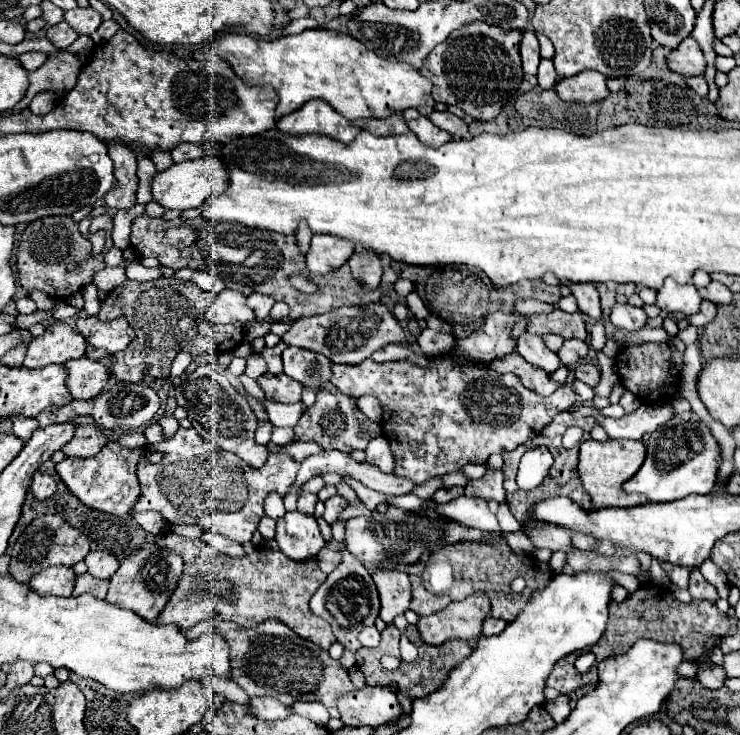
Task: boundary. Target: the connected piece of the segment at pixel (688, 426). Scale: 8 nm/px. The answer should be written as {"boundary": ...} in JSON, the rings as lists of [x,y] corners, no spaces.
{"boundary":[[[692,412],[674,414],[666,424],[652,432],[648,440],[648,456],[642,468],[630,480],[626,480],[622,488],[626,492],[642,492],[648,496],[648,500],[660,502],[680,500],[692,492],[708,494],[714,490],[718,480],[718,460],[720,446],[710,434],[710,428]]]}

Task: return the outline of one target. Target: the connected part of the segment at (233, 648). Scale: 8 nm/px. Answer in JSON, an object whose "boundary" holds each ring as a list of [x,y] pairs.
{"boundary":[[[208,620],[200,622],[186,632],[188,640],[196,640],[202,634],[216,628],[218,634],[230,646],[230,678],[236,682],[248,696],[272,696],[284,706],[294,702],[322,702],[324,706],[336,706],[336,698],[346,692],[354,692],[354,684],[348,678],[348,672],[340,666],[338,660],[330,658],[326,650],[316,646],[310,640],[294,634],[280,620],[266,620],[254,628],[240,628],[234,622]]]}

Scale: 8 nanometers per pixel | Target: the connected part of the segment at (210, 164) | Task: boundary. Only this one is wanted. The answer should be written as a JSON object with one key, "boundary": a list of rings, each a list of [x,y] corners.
{"boundary":[[[204,156],[200,160],[180,162],[164,172],[158,172],[152,182],[152,194],[154,194],[154,200],[166,208],[188,210],[188,208],[204,206],[204,202],[214,194],[224,194],[228,188],[228,182],[230,182],[230,174],[224,162],[220,158]]]}

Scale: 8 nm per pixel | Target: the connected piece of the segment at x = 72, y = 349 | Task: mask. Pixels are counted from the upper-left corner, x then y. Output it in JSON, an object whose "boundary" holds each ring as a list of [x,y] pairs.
{"boundary":[[[54,322],[38,338],[32,338],[24,366],[44,368],[48,364],[64,364],[70,358],[82,358],[86,352],[86,338],[66,322]]]}

